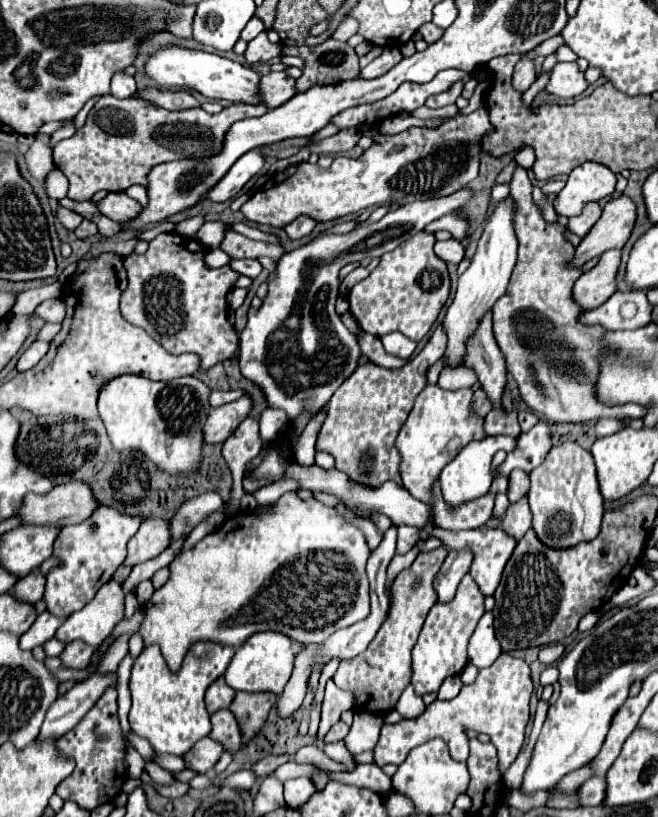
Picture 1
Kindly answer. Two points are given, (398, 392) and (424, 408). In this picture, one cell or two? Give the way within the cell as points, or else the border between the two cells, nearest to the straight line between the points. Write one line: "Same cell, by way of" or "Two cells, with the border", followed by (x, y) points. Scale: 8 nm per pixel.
Two cells, with the border (402, 484), (400, 453), (396, 446), (396, 440), (401, 427), (404, 425), (407, 417), (409, 417), (409, 413), (413, 410), (416, 398), (428, 385)

